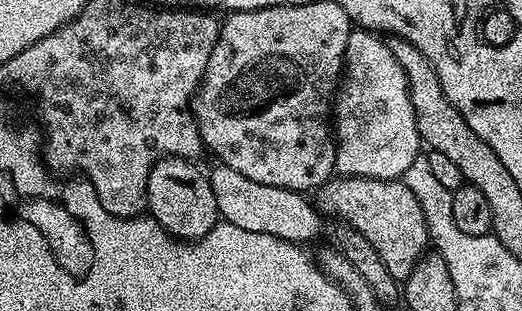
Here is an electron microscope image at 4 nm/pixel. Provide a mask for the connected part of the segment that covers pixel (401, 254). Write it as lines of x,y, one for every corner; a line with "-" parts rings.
335,176
318,187
316,197
317,209
323,215
331,214
339,218
339,223
356,228
356,232
363,234
372,243
385,267
397,280
408,277
431,245
424,208
420,208
416,196
412,196
412,192
408,192
400,180
389,182
375,178

